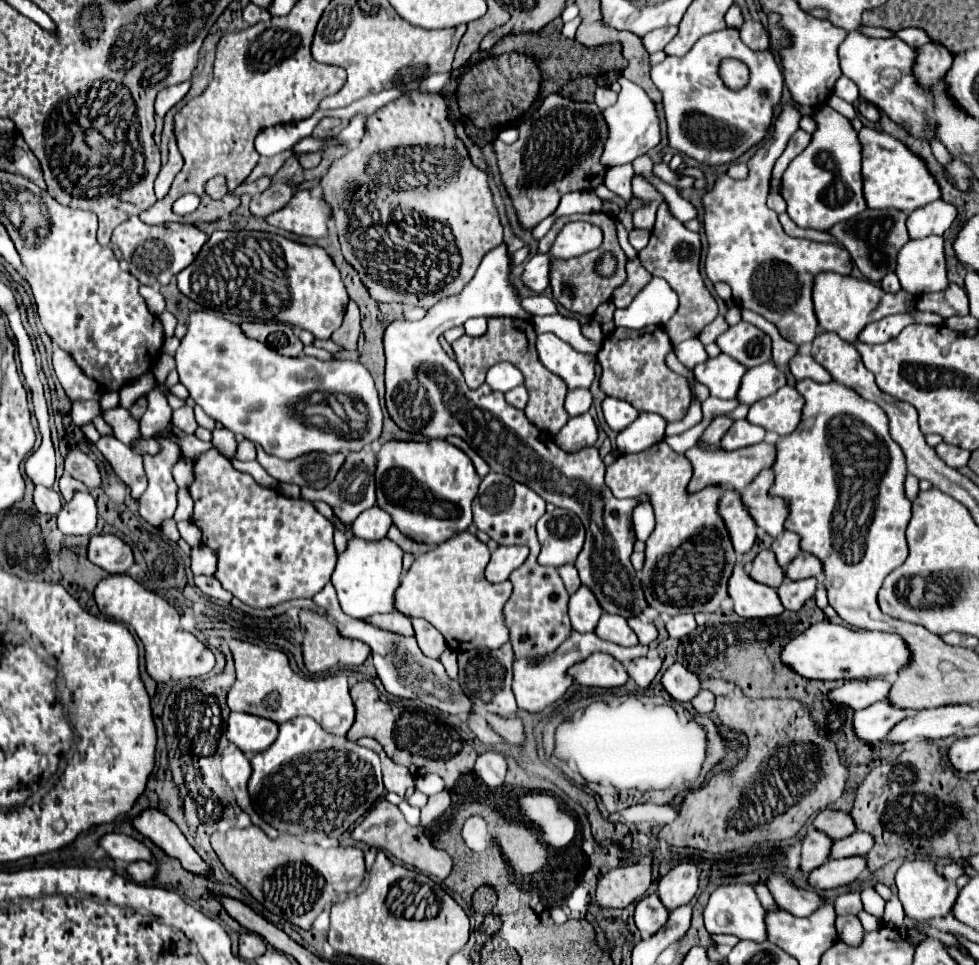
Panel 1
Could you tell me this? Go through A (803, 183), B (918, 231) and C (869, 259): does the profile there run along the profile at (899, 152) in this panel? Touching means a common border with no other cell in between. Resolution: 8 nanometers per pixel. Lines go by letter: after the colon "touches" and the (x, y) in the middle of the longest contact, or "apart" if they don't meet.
A: touches (861, 170)
B: touches (923, 205)
C: touches (888, 208)

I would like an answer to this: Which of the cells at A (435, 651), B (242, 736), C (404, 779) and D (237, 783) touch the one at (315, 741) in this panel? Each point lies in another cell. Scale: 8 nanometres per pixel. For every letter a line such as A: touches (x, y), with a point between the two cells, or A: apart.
A: apart
B: touches (270, 744)
C: touches (379, 762)
D: touches (247, 786)

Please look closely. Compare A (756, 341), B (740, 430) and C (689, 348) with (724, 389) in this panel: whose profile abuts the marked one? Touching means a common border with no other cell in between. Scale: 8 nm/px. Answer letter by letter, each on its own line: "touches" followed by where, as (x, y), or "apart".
A: touches (735, 359)
B: apart
C: touches (699, 363)

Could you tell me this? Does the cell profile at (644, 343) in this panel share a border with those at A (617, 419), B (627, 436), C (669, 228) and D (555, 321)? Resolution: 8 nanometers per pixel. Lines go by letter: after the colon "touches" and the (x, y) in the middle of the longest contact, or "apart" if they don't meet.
A: touches (626, 401)
B: touches (655, 413)
C: touches (667, 335)
D: touches (599, 349)

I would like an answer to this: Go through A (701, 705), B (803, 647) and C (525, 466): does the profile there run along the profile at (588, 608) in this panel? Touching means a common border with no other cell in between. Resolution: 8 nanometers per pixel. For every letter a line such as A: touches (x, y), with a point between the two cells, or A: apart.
A: apart
B: apart
C: touches (594, 595)

